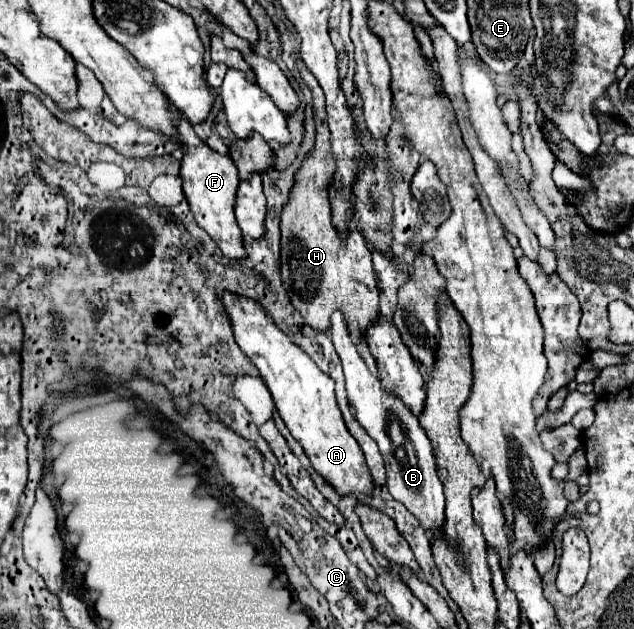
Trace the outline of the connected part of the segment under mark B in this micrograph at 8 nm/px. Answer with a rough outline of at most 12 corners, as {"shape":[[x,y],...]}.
{"shape":[[342,313],[328,335],[348,401],[384,457],[390,495],[440,537],[444,491],[430,439],[386,393]]}

